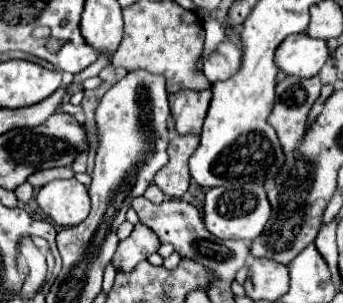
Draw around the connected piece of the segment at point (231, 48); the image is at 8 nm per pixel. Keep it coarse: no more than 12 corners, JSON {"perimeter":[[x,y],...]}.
{"perimeter":[[231,41],[203,63],[205,77],[229,79],[241,65],[241,49]]}

